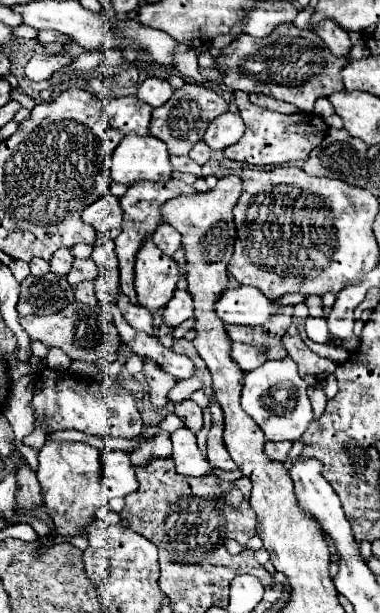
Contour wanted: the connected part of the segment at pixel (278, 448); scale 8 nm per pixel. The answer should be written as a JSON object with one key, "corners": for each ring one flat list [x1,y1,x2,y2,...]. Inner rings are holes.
{"corners":[[267,441,267,445,265,445,265,453,267,453,269,459,285,461,285,459,287,459,287,453,289,453,291,447,293,447,293,441,279,441,279,443,271,443,271,441]]}

